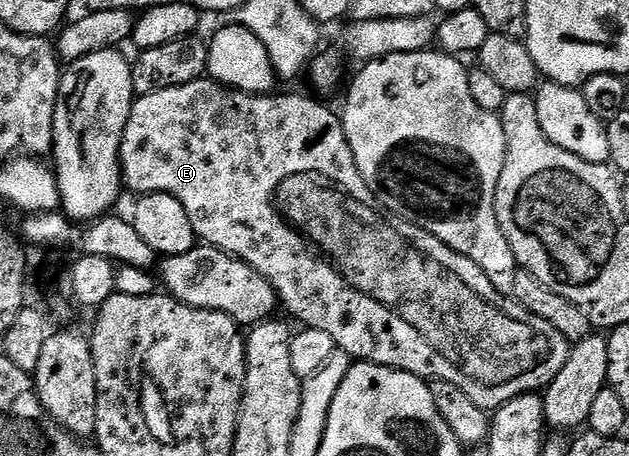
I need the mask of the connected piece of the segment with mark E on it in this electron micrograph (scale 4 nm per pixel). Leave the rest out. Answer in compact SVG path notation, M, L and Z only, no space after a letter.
M206 76L195 80L191 84L183 84L179 88L163 88L163 92L155 92L154 94L142 94L134 101L131 108L131 116L127 116L127 128L121 137L121 176L123 186L126 191L134 190L134 195L140 196L143 194L170 194L175 196L175 200L179 200L179 204L183 204L183 209L186 210L187 216L191 220L191 228L198 236L198 239L204 245L214 246L217 250L222 250L231 255L232 258L238 258L246 262L251 268L255 268L255 272L259 272L259 276L263 276L272 284L277 293L278 303L286 310L293 318L298 318L301 321L302 327L311 330L322 330L327 332L327 336L331 336L331 340L335 340L337 348L343 353L349 355L350 359L360 360L363 362L374 362L376 366L390 366L393 370L402 370L408 374L414 374L417 378L432 380L433 382L446 382L453 384L455 388L459 388L459 392L467 392L467 396L471 396L471 400L475 400L475 404L481 410L486 412L495 412L500 406L505 406L511 400L515 400L515 396L523 396L524 394L535 394L544 391L546 386L551 385L555 380L555 376L559 376L559 372L563 372L563 364L567 364L571 343L562 336L559 332L555 332L555 328L551 328L551 324L547 324L543 320L539 320L533 314L529 314L522 306L517 305L512 297L501 294L491 284L491 280L487 280L487 276L482 272L477 265L471 260L467 260L467 256L456 254L451 247L443 244L435 236L431 236L423 228L412 226L409 222L402 222L400 218L390 216L386 211L380 209L373 197L373 194L367 188L367 184L363 180L363 176L357 170L355 164L355 156L349 147L349 141L345 135L344 121L333 110L328 110L321 101L316 97L304 98L301 94L277 94L271 92L269 94L244 94L242 90L230 90L228 86L221 86L218 82L214 82L212 78Z

